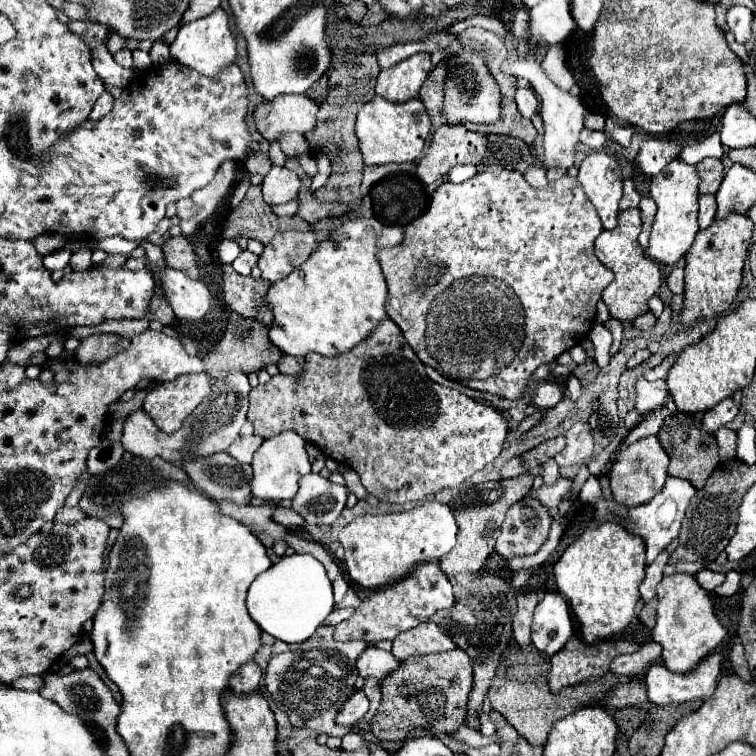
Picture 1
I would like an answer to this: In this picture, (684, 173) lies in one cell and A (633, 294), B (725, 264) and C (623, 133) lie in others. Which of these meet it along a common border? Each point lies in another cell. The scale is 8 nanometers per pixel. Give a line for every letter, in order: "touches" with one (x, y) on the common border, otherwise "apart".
A: touches (651, 257)
B: touches (691, 244)
C: apart

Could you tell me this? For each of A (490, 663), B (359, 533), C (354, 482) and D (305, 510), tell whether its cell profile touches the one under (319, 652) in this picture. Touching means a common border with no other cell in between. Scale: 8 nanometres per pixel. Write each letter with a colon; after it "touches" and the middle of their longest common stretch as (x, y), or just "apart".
A: apart
B: apart
C: apart
D: apart

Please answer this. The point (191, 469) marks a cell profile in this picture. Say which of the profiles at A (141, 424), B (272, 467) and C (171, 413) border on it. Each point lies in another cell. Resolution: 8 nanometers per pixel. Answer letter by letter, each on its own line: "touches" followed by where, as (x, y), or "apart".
A: touches (203, 456)
B: touches (251, 480)
C: apart

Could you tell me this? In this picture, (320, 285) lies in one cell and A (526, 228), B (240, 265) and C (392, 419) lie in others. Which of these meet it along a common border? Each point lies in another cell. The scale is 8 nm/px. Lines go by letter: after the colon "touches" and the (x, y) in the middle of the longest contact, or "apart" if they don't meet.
A: touches (382, 271)
B: apart
C: touches (345, 352)

